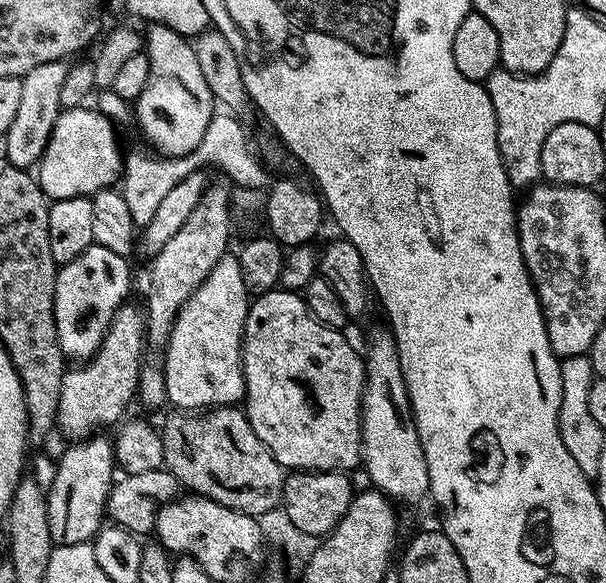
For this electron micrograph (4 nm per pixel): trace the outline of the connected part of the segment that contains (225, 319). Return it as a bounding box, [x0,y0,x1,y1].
[162,253,250,413]

